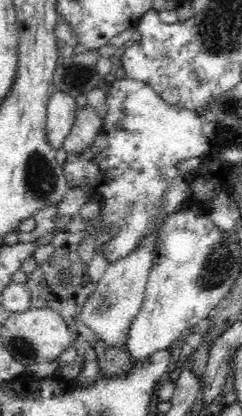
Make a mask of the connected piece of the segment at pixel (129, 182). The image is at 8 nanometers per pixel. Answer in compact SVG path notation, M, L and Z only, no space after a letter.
M124 77L114 80L105 92L108 111L100 133L84 152L77 154L68 152L63 170L69 190L74 187L86 187L89 201L98 200L102 204L100 211L102 217L99 219L114 229L114 233L109 241L101 245L101 251L108 264L114 264L118 259L132 254L132 251L140 246L142 238L157 223L157 214L163 205L163 196L178 175L176 165L190 157L204 156L209 152L212 141L202 134L204 119L201 116L195 111L162 101L146 82Z

